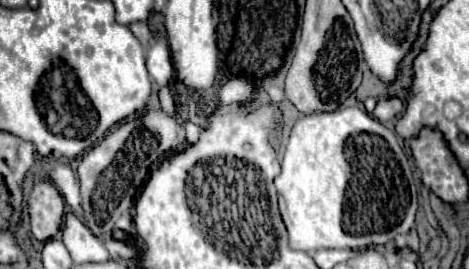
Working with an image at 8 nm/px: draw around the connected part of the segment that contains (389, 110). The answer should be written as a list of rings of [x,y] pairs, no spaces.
[[[390,98],[390,100],[378,100],[378,106],[374,110],[374,116],[380,120],[380,122],[388,122],[396,112],[402,110],[402,104],[400,100],[396,98]]]

